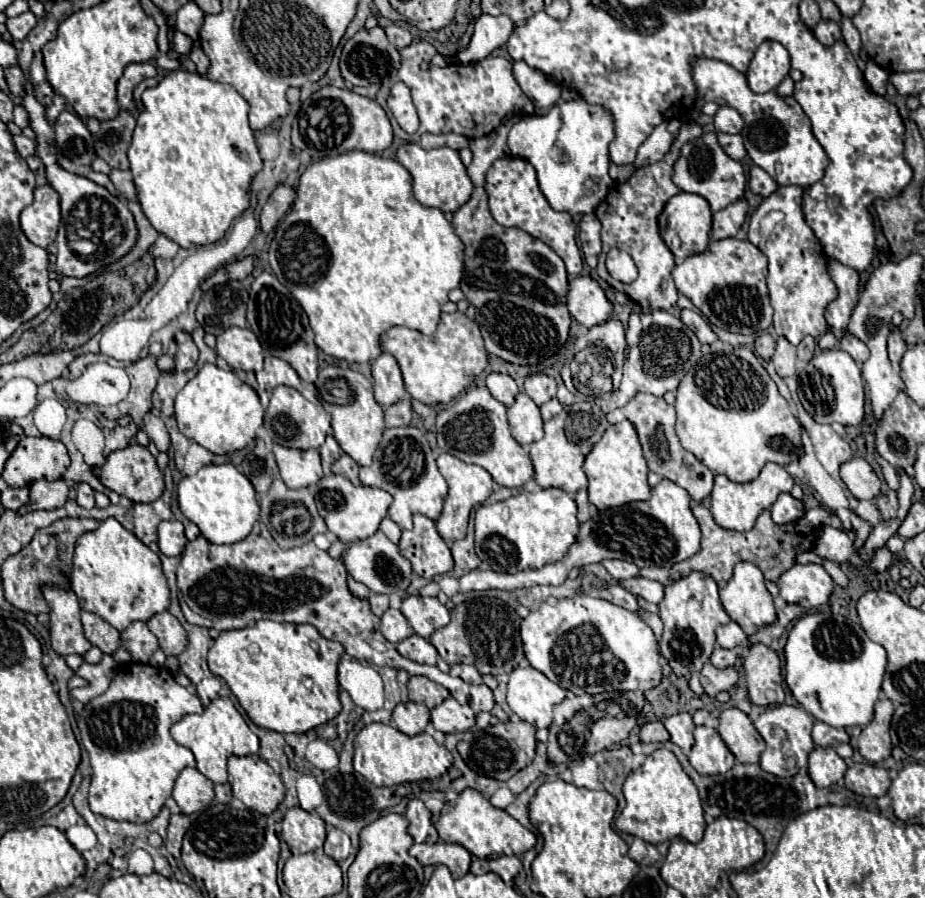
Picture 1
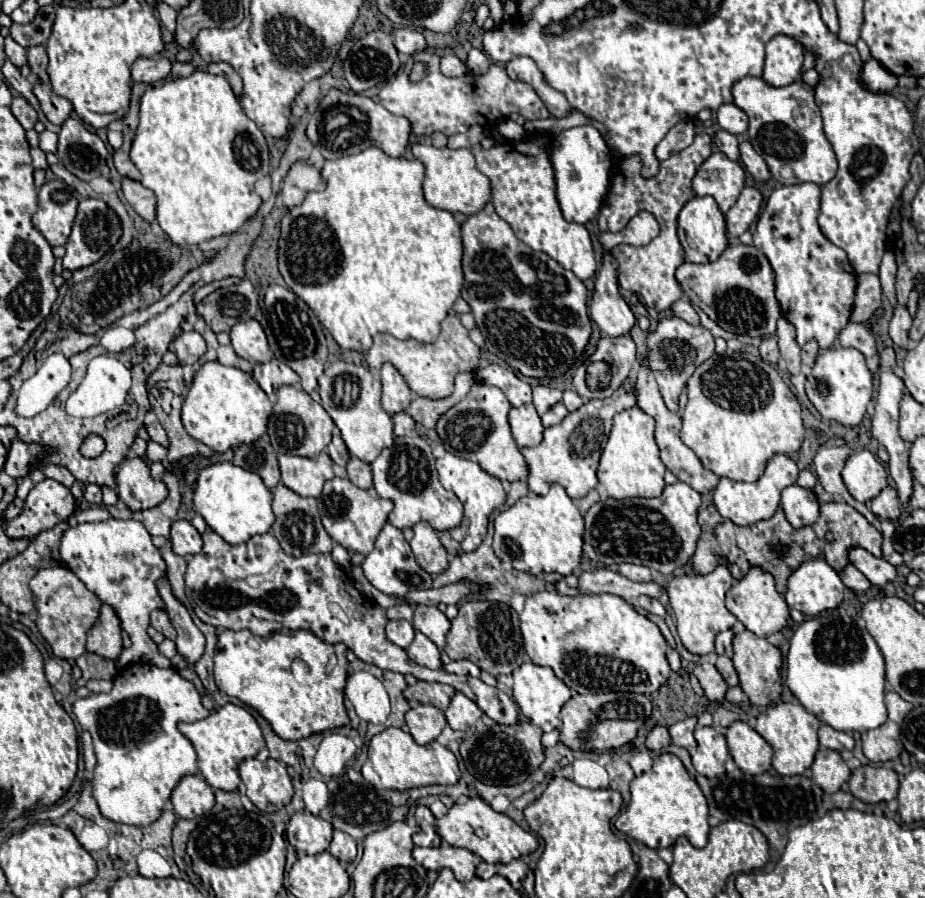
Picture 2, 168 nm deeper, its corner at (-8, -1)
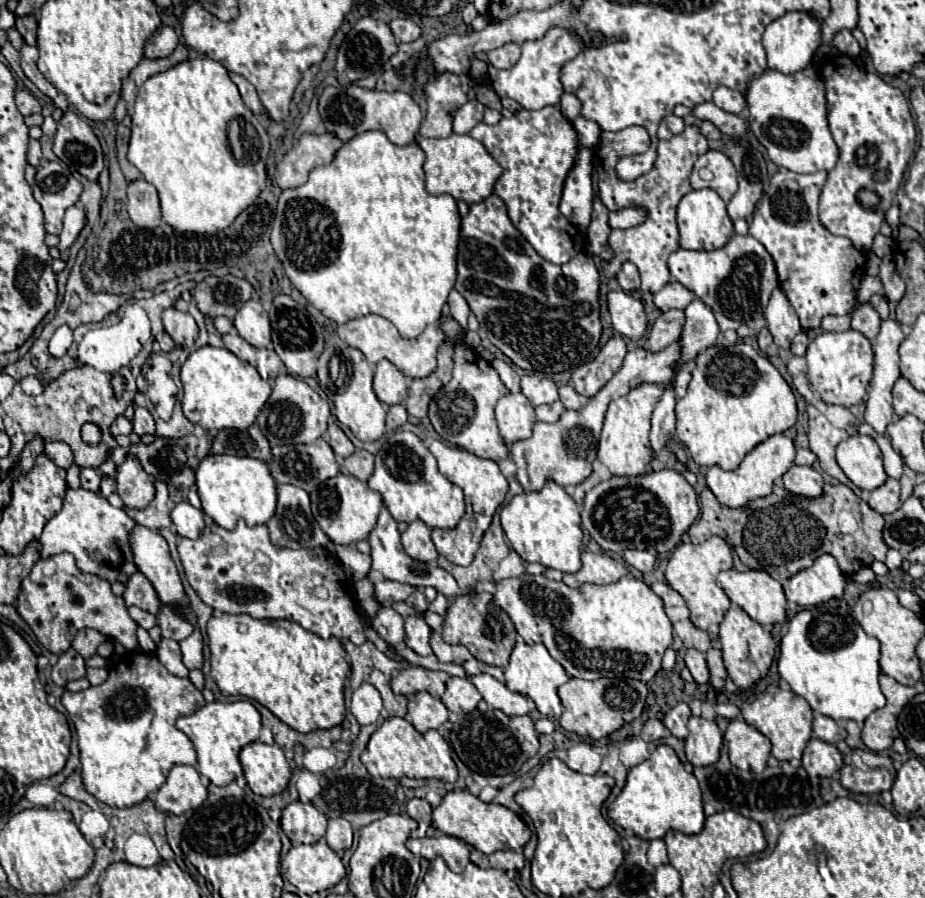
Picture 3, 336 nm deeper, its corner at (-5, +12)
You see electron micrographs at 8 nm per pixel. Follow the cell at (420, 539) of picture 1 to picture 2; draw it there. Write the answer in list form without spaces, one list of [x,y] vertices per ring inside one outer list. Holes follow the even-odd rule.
[[[419,522],[413,526],[413,532],[415,536],[409,544],[417,564],[429,574],[445,572],[449,568],[449,558],[445,546],[439,540],[439,532],[429,522]]]

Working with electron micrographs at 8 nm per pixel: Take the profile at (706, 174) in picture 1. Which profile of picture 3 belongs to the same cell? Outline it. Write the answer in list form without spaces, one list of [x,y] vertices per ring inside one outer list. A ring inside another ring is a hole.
[[[708,151],[694,163],[694,171],[690,177],[694,189],[714,189],[726,203],[738,189],[736,169],[732,161],[722,151]]]

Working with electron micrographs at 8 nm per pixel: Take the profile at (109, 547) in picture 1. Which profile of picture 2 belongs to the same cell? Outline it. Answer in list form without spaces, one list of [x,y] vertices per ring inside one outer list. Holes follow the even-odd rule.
[[[109,518],[97,524],[79,524],[67,528],[61,540],[61,558],[103,604],[109,604],[115,610],[121,628],[129,634],[133,646],[121,652],[115,662],[116,667],[121,670],[129,664],[139,662],[141,656],[149,656],[153,665],[170,668],[170,659],[159,658],[157,646],[147,634],[149,614],[153,610],[165,608],[157,582],[159,578],[167,576],[167,564],[159,548],[153,546],[151,534],[145,530],[145,526],[137,520]]]

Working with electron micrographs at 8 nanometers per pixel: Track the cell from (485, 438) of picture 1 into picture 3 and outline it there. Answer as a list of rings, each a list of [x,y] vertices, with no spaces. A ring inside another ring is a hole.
[[[456,345],[454,347],[454,367],[452,367],[452,379],[440,387],[440,391],[432,397],[428,407],[428,417],[432,421],[432,427],[436,433],[456,445],[462,447],[482,459],[502,461],[508,459],[508,445],[502,443],[502,437],[498,433],[498,425],[494,419],[494,407],[500,397],[508,393],[506,385],[500,381],[498,373],[486,359],[482,359],[474,349]]]

